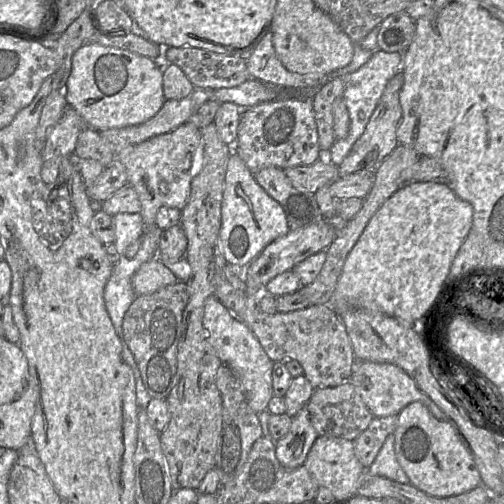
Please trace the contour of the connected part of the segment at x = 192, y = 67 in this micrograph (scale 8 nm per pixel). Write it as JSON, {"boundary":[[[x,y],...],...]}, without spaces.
{"boundary":[[[163,47],[162,62],[177,65],[195,88],[232,88],[251,79],[246,60],[194,47]]]}

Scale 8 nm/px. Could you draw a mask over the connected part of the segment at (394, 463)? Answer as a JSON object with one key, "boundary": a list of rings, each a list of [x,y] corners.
{"boundary":[[[394,434],[387,436],[374,462],[367,468],[367,471],[371,475],[385,477],[402,484],[410,483],[407,474],[396,457]]]}

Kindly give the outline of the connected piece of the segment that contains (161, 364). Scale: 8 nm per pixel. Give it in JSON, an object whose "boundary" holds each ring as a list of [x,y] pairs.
{"boundary":[[[178,280],[152,294],[136,295],[123,317],[124,340],[133,354],[143,385],[151,398],[166,399],[172,388],[182,315],[187,302],[187,284]]]}

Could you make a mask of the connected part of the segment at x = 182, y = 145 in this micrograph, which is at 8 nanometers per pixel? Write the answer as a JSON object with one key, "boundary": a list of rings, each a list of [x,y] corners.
{"boundary":[[[190,122],[116,153],[115,160],[123,164],[129,185],[138,193],[145,225],[155,225],[157,212],[163,205],[179,210],[184,208],[190,196],[191,181],[203,167],[203,157],[201,129]]]}

